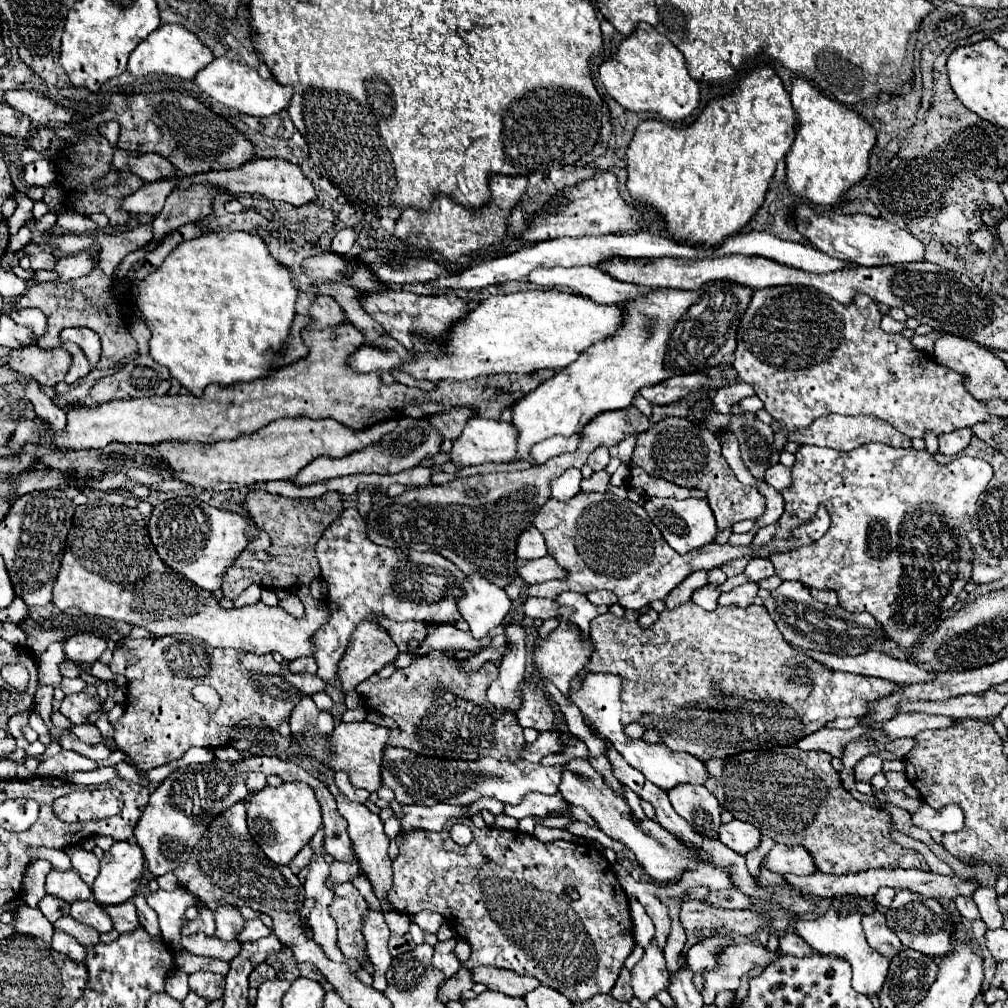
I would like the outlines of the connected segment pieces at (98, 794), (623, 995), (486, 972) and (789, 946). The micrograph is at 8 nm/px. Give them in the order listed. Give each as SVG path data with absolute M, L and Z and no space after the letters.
M94 788L72 792L54 800L54 814L64 822L102 820L122 810L122 794L116 788Z
M622 968L618 980L616 980L616 986L610 990L610 994L614 998L618 998L620 1002L628 1002L634 994L632 994L632 986L630 986L630 972L626 968Z
M476 966L472 970L472 980L486 984L490 990L498 990L508 996L524 996L526 992L538 988L538 980L530 976L518 976L512 970L496 966Z
M790 932L790 934L782 936L782 938L780 938L780 946L778 946L778 948L780 948L784 954L796 956L796 958L804 958L804 956L818 954L818 952L814 952L810 946L806 946L806 942L804 942L798 934L794 934L794 932Z

